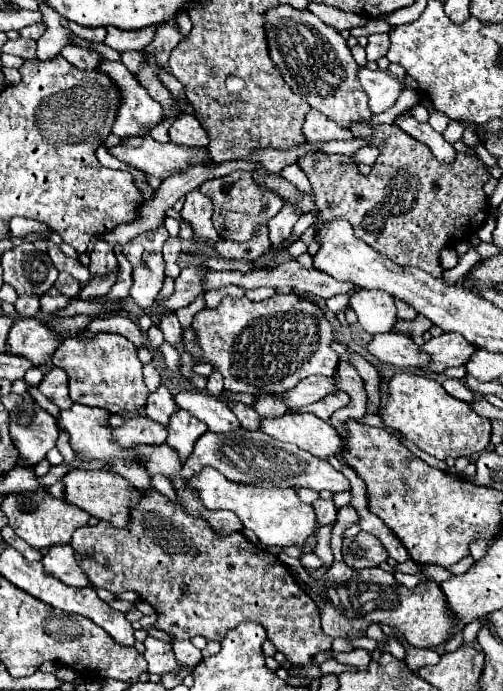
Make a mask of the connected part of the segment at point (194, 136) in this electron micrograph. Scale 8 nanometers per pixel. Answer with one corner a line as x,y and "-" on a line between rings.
182,115
180,119
176,119
170,129
168,129
168,137
172,143
176,145
188,145
188,147
208,147
208,131
198,123
198,119
194,115

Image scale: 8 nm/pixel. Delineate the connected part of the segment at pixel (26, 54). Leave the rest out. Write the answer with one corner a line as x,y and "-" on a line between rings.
18,37
14,41
8,41
4,45
2,53
10,53
10,55
16,55
16,57
22,57
22,59
34,59
36,57
36,41

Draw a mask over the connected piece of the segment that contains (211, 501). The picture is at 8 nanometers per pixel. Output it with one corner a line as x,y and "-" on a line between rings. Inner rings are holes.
204,467
190,479
190,485
198,491
198,497
208,509
228,509
238,515
246,529
254,531
260,543
266,547
304,547
308,537
314,537
318,531
318,521
312,505
306,505
298,499
294,489
278,489
278,487
256,487
256,485
236,485
230,483
222,473
212,467

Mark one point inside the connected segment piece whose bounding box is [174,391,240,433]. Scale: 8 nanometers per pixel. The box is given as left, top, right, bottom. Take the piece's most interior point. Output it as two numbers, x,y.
214,412

